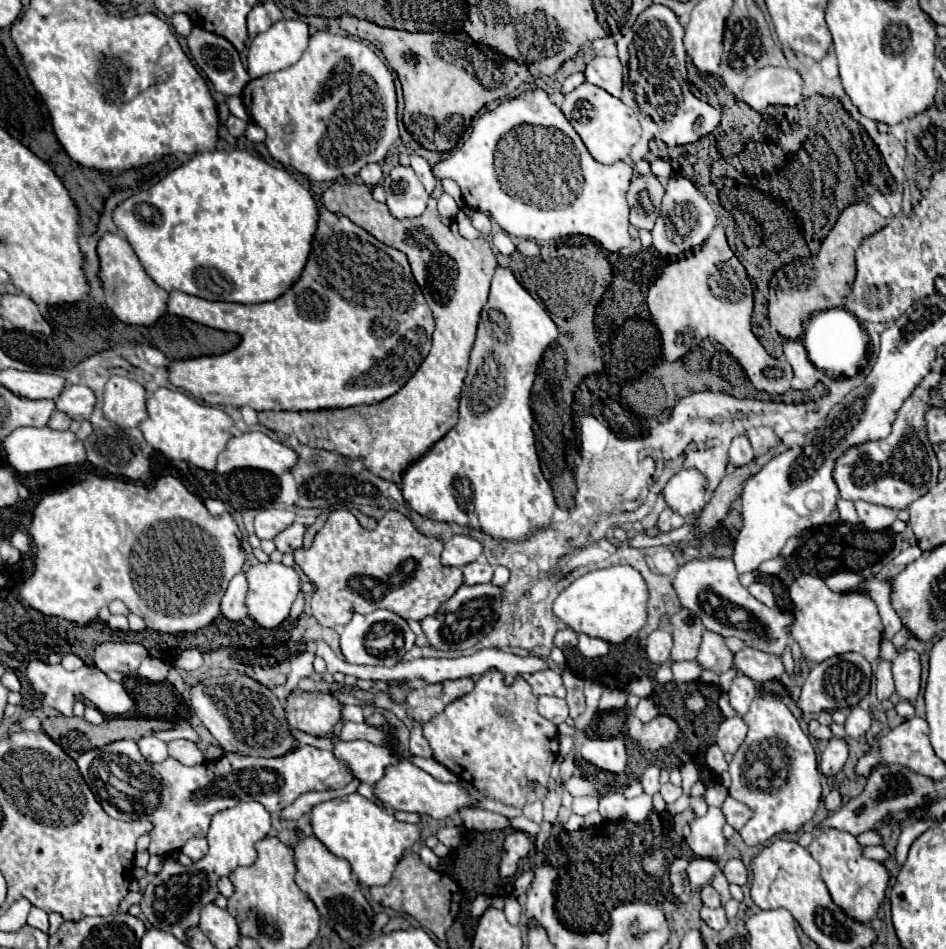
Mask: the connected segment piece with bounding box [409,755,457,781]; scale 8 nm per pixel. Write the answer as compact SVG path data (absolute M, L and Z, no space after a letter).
M411 755L409 761L411 761L415 767L427 771L429 775L433 775L433 777L437 777L437 779L441 779L441 781L457 781L457 777L455 777L453 773L449 773L449 769L445 769L445 767L443 767L441 763L437 763L435 759L423 759L423 757Z

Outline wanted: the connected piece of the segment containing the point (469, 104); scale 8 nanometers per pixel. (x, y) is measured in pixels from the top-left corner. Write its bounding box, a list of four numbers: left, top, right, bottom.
[339,15,527,151]

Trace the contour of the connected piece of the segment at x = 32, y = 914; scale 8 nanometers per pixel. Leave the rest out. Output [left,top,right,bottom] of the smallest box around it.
[27,907,49,931]

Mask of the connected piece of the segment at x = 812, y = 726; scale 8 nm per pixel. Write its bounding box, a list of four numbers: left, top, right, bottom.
[809,721,831,739]

